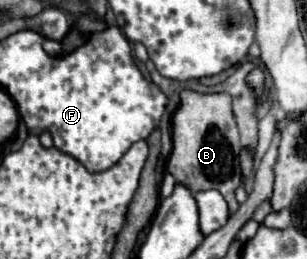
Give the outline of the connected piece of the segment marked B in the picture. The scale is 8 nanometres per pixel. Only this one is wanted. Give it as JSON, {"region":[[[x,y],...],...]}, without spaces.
{"region":[[[183,90],[181,108],[173,114],[173,150],[167,162],[167,172],[173,174],[175,180],[187,186],[191,192],[209,190],[209,188],[219,190],[229,202],[229,212],[233,214],[239,208],[235,200],[235,190],[243,184],[239,152],[241,152],[241,142],[239,142],[239,130],[231,112],[231,96],[229,94],[197,94],[193,90]]]}

